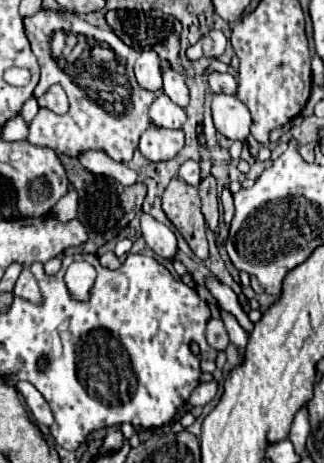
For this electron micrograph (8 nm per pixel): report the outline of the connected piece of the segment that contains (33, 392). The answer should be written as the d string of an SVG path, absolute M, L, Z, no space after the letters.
M18 383L16 389L24 395L24 401L26 401L28 409L32 411L32 415L38 423L44 423L44 425L54 423L54 417L52 417L52 411L50 411L46 399L42 399L40 391L32 383Z

